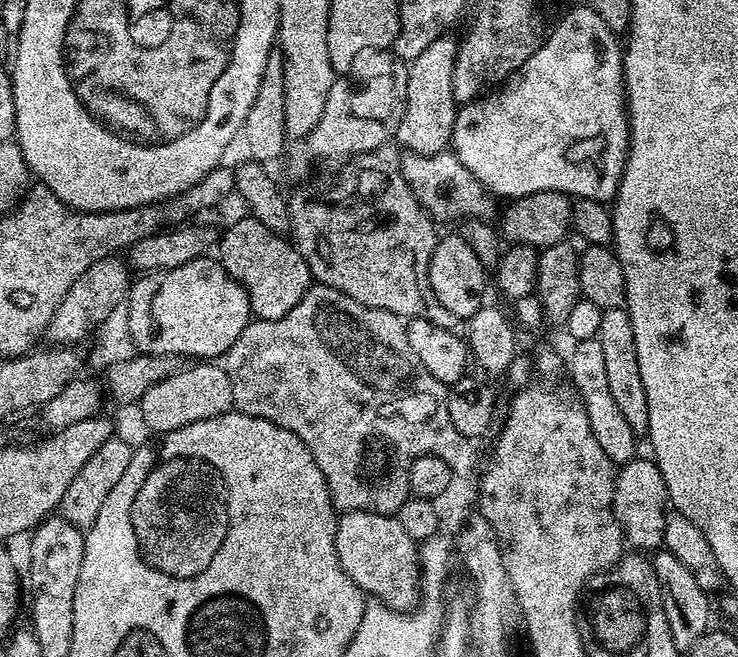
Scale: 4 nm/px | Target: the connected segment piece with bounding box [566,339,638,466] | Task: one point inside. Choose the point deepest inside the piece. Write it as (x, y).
(585, 365)

